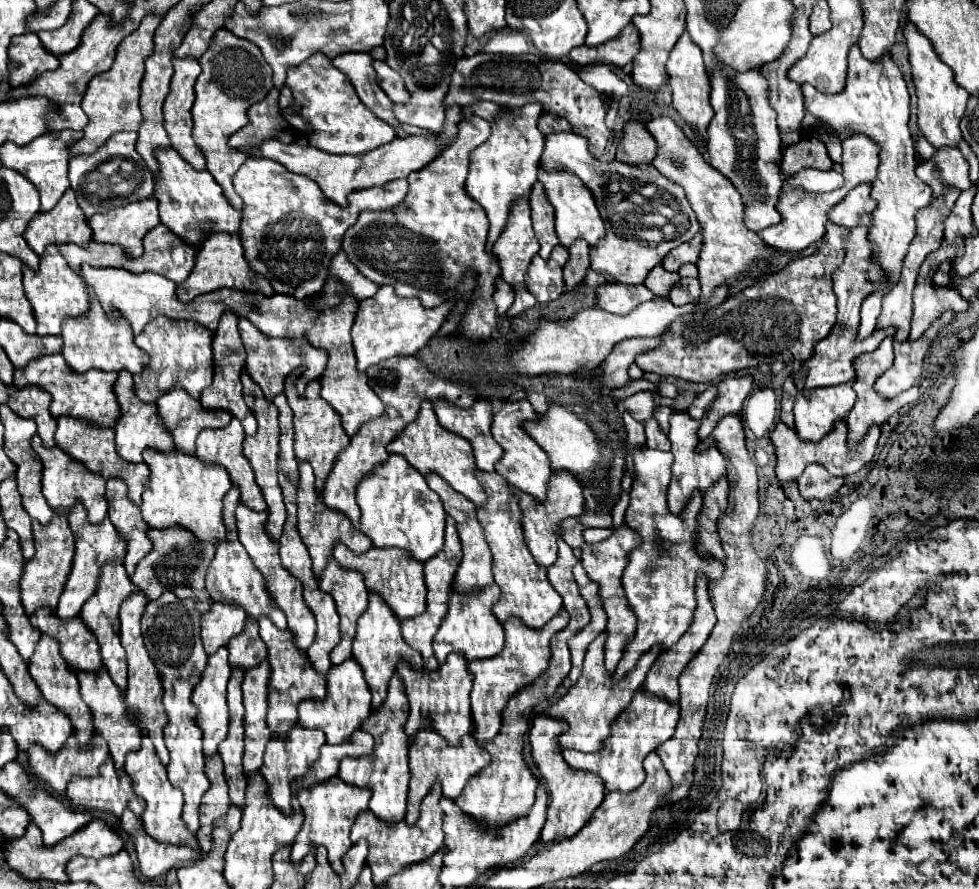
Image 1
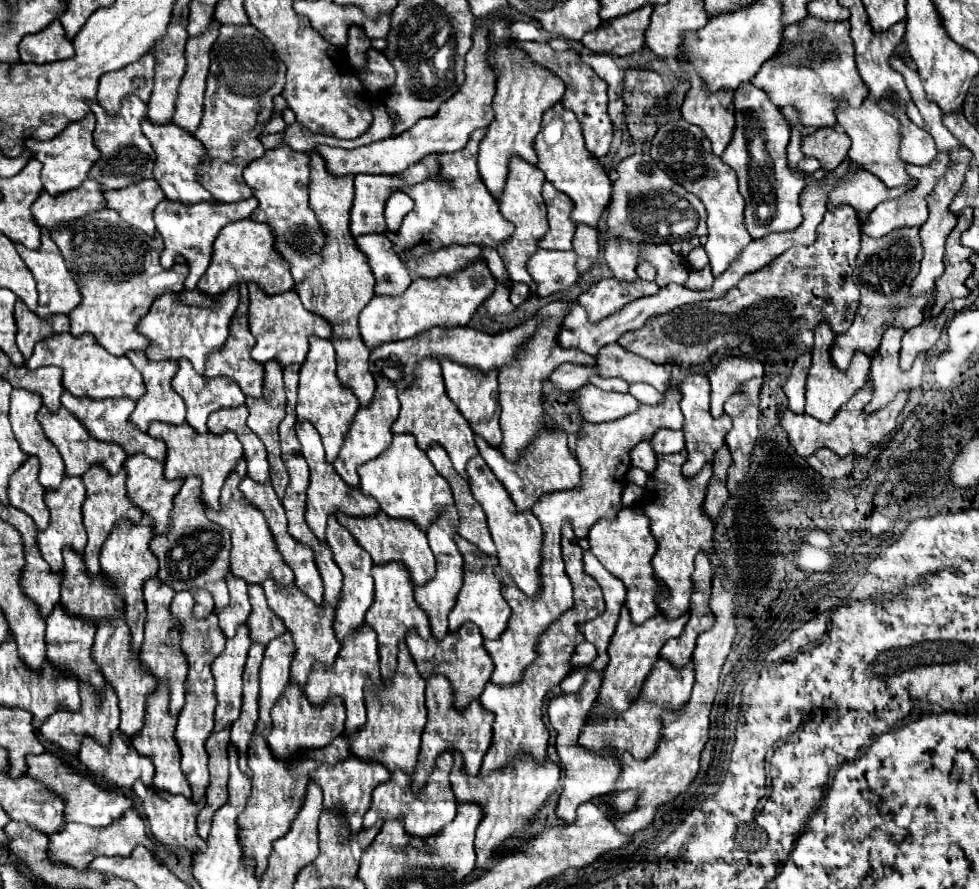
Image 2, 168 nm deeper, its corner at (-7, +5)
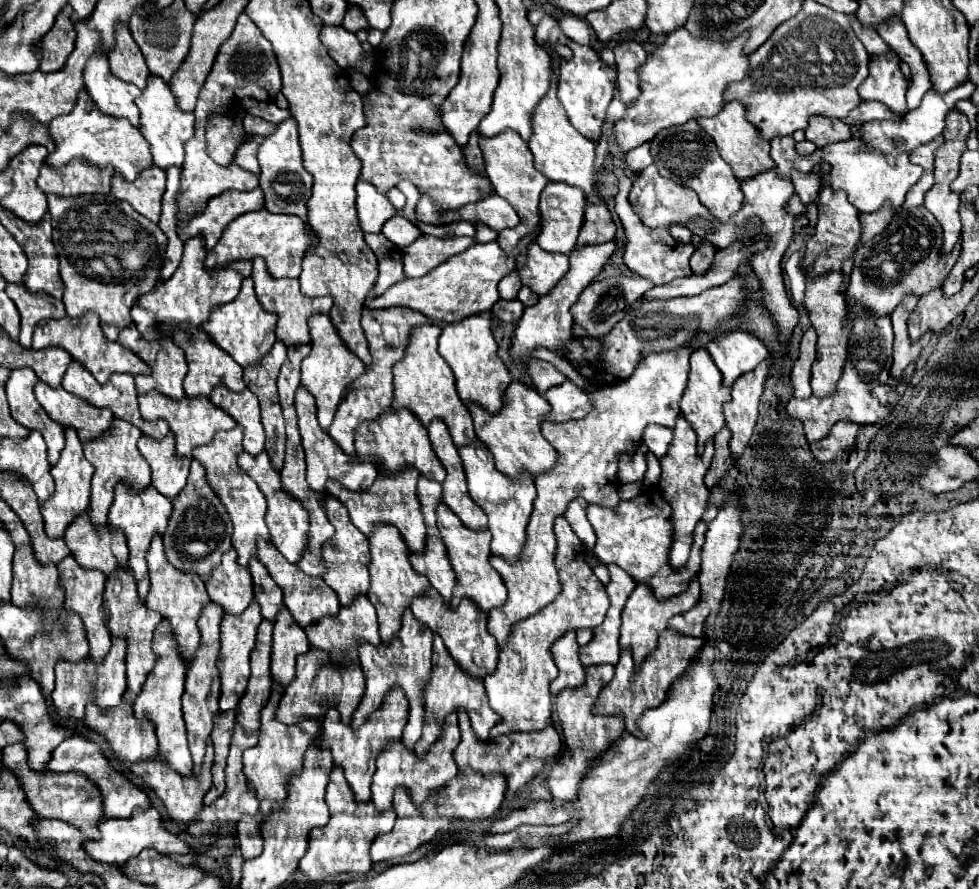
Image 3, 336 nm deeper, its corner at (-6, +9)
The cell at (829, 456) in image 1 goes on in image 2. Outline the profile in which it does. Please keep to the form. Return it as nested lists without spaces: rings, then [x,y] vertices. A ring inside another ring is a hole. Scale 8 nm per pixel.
[[[867,382],[863,390],[859,390],[845,406],[839,408],[837,416],[829,422],[829,424],[823,424],[819,422],[817,418],[813,416],[807,416],[807,414],[793,414],[793,412],[785,412],[783,414],[783,420],[781,420],[781,426],[783,430],[789,434],[789,444],[795,448],[795,452],[801,456],[801,458],[809,458],[815,450],[819,448],[829,448],[833,450],[837,456],[849,456],[849,454],[855,454],[855,456],[867,456],[895,426],[895,418],[899,416],[901,408],[905,406],[905,400],[907,400],[907,394],[899,394],[897,400],[893,400],[889,404],[889,408],[881,408],[879,412],[873,412],[873,414],[865,414],[863,408],[869,404],[871,400],[871,384]]]

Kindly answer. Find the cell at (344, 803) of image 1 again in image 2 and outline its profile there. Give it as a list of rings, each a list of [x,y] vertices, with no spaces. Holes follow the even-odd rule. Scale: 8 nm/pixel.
[[[351,756],[349,760],[343,760],[335,766],[319,766],[315,772],[311,772],[311,782],[319,784],[319,788],[323,790],[323,808],[325,810],[337,808],[341,818],[347,820],[351,834],[355,836],[363,828],[361,822],[363,822],[363,814],[369,810],[373,788],[379,786],[381,782],[387,782],[389,776],[391,774],[381,764],[361,762],[355,756]]]

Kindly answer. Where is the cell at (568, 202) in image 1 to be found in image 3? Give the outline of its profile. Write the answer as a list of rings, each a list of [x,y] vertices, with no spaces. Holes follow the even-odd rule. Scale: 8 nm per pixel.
[[[552,56],[552,84],[550,90],[546,92],[546,96],[540,100],[540,104],[536,106],[536,112],[532,114],[532,136],[528,140],[530,144],[530,152],[534,156],[534,166],[552,182],[566,182],[570,186],[576,186],[580,190],[584,190],[584,194],[588,196],[594,188],[596,188],[596,176],[598,170],[594,166],[594,148],[596,144],[584,136],[580,136],[580,132],[576,132],[576,128],[572,128],[560,100],[556,98],[556,84],[558,84],[558,66],[560,60],[558,56]]]

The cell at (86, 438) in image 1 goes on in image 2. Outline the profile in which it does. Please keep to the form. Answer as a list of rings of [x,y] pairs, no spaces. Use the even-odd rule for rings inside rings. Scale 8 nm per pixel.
[[[63,392],[61,396],[61,404],[83,424],[83,428],[87,428],[87,432],[101,442],[109,442],[109,444],[119,444],[127,456],[133,454],[147,454],[153,460],[165,462],[165,444],[161,440],[151,438],[149,434],[143,434],[141,430],[137,430],[133,424],[129,424],[129,414],[135,408],[135,402],[129,398],[117,398],[117,400],[89,400],[89,398],[75,398],[69,392]]]

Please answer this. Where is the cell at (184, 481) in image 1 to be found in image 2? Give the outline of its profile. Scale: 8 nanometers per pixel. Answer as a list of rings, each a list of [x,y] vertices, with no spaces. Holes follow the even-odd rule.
[[[153,422],[149,428],[149,436],[163,440],[167,446],[167,460],[165,460],[165,478],[167,480],[187,480],[189,476],[197,476],[201,478],[201,504],[205,510],[215,510],[219,512],[221,504],[219,504],[219,496],[221,496],[221,488],[229,476],[229,472],[233,472],[233,468],[237,466],[237,462],[243,458],[243,448],[241,442],[237,440],[237,436],[233,434],[197,434],[187,422],[181,426],[171,426],[171,424],[163,424],[163,422]]]

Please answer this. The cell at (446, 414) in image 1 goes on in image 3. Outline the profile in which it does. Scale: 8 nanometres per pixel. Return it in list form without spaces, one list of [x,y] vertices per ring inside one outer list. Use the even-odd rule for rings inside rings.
[[[482,312],[480,316],[468,316],[468,320],[460,320],[460,324],[446,324],[440,336],[438,352],[456,376],[456,388],[464,404],[476,402],[490,412],[498,412],[502,406],[504,388],[512,378],[498,356],[498,344],[490,328],[490,318],[492,312]]]

